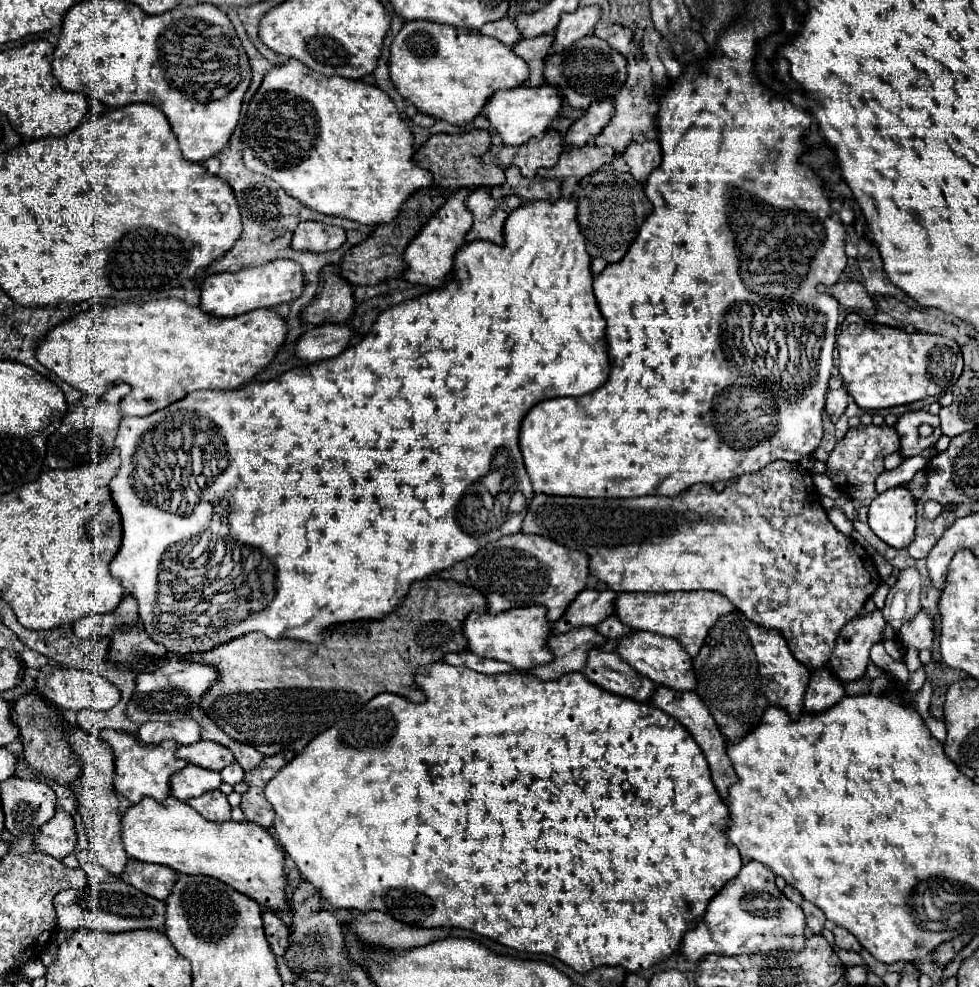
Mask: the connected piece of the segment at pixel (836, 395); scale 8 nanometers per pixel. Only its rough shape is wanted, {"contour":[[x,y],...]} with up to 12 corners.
{"contour":[[846,387],[826,391],[826,413],[840,417],[848,407]]}

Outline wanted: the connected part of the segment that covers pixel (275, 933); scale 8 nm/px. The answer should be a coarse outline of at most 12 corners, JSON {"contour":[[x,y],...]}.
{"contour":[[270,909],[262,913],[264,933],[274,955],[288,947],[288,925]]}

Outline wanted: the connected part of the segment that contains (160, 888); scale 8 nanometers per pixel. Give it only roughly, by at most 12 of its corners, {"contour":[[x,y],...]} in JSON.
{"contour":[[130,859],[122,881],[164,901],[176,871]]}

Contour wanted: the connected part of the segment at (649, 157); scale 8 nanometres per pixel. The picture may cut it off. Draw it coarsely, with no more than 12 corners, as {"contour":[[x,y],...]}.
{"contour":[[658,141],[630,143],[624,161],[646,183],[660,165]]}

